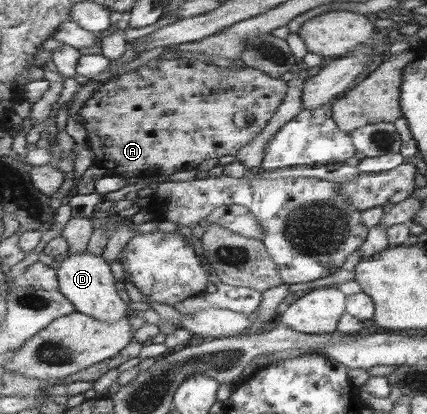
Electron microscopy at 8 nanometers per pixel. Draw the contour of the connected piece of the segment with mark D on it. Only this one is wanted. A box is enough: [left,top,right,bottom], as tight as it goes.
[58,253,130,323]

